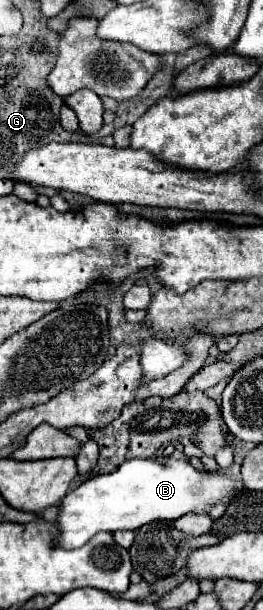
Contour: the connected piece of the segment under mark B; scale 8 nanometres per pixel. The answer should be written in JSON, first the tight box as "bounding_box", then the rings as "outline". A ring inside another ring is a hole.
{"bounding_box":[54,456,232,550],"outline":[[[173,456],[166,457],[164,462],[132,458],[118,470],[90,478],[64,496],[54,522],[56,542],[62,548],[74,550],[84,546],[98,532],[138,530],[142,524],[154,520],[176,520],[188,512],[210,510],[210,506],[218,504],[232,488],[232,478],[206,470],[198,472],[188,462]]]}

